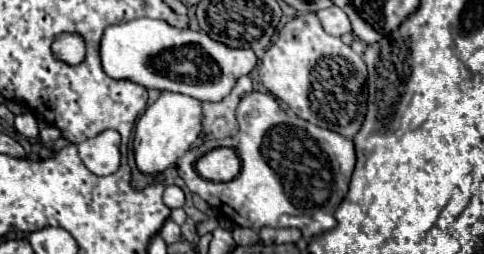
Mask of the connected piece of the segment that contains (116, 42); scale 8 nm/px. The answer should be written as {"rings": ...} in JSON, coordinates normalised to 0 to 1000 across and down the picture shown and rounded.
{"rings":[[[314,71],[223,102],[207,173],[207,228],[211,268],[227,307],[264,307],[306,354],[355,354],[421,402],[455,402],[467,386],[492,307],[512,299],[533,252],[533,220],[517,189],[471,197],[471,181],[438,165],[430,134],[413,134],[393,110],[364,118],[339,79]]]}

